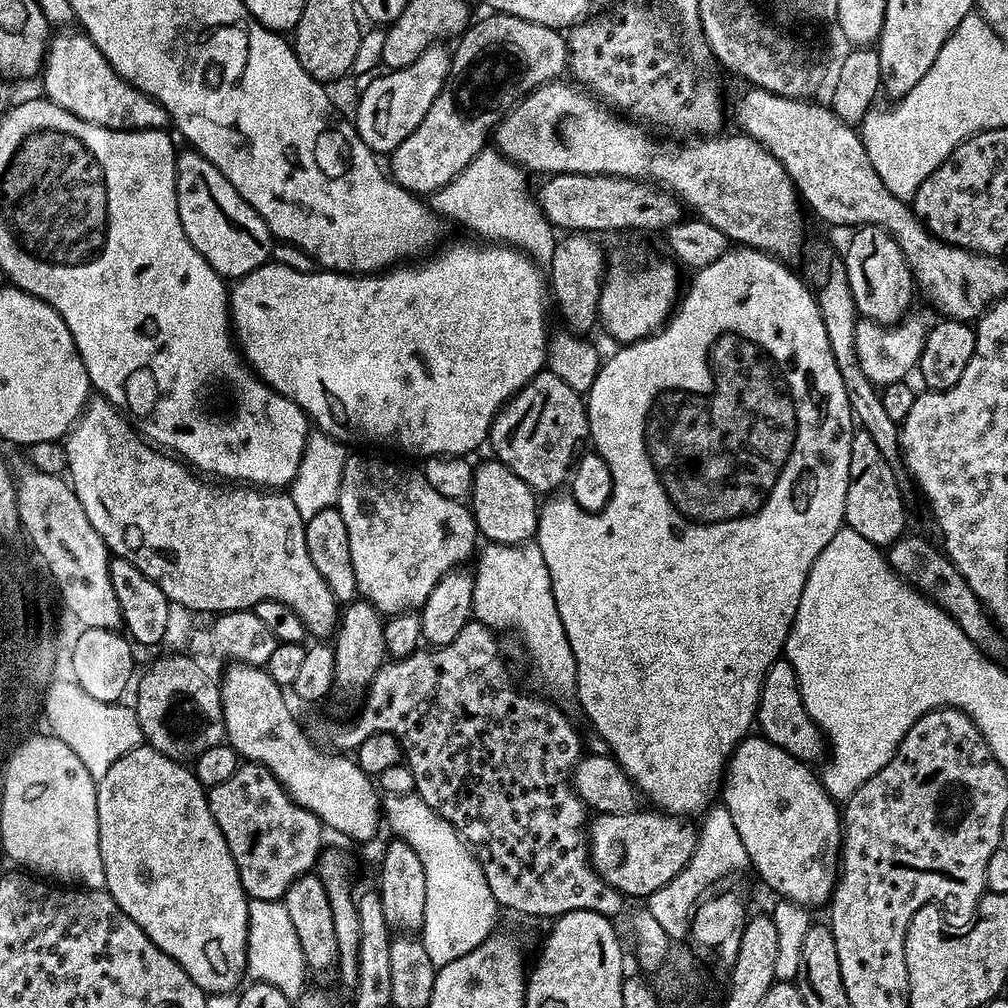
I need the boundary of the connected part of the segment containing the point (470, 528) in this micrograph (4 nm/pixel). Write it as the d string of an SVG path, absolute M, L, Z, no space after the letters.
M349 455L341 478L338 507L350 538L350 562L354 562L354 578L358 578L356 591L385 617L423 608L426 598L430 598L434 586L442 582L444 575L467 565L464 563L471 556L473 559L478 548L471 507L459 500L442 498L442 494L426 482L419 467L407 468L376 456Z

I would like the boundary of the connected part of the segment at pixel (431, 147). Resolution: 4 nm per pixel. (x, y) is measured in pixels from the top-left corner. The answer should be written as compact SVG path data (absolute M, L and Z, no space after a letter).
M488 14L485 20L475 24L476 21L455 41L456 52L454 48L450 56L448 76L444 79L438 98L434 98L434 106L426 110L426 118L418 122L414 134L406 137L387 157L387 167L392 179L407 192L431 194L446 186L479 152L484 151L496 125L516 101L538 86L559 80L565 75L568 41L561 29L503 14Z

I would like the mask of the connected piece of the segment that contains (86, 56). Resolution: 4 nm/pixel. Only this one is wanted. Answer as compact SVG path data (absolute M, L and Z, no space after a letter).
M72 30L57 31L60 33L57 36L55 33L49 39L48 53L44 55L42 81L44 80L43 95L47 100L62 106L62 110L70 110L70 114L82 118L82 122L90 122L94 126L102 126L103 128L118 130L119 132L139 132L141 128L164 130L169 127L168 112L153 96L146 95L146 93L138 90L130 82L126 82L126 78L119 76L114 70L114 66L110 66L110 62L106 62L102 50L98 50L98 46L94 46L92 39L84 35L83 31L68 31Z

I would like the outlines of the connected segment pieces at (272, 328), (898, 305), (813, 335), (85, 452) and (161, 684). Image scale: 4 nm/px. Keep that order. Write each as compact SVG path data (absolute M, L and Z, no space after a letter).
M456 240L453 244L448 244L445 248L437 247L431 254L425 255L423 258L417 259L415 262L404 262L399 266L393 266L385 271L375 274L349 274L347 272L329 272L327 270L315 270L316 272L299 272L296 268L291 268L288 264L275 264L269 262L258 266L250 274L241 276L235 281L230 288L230 319L234 329L234 339L244 357L248 361L252 371L256 373L260 379L266 381L278 394L282 394L286 398L290 398L295 404L303 406L305 409L311 410L316 408L316 420L319 431L324 432L334 439L347 442L349 445L360 444L404 444L404 448L412 456L420 456L419 458L427 458L429 456L462 456L467 457L468 452L472 452L480 443L484 444L489 439L492 420L495 419L496 413L515 396L518 390L522 390L522 386L526 386L532 379L545 371L546 361L548 359L548 342L550 339L550 331L548 332L548 304L550 308L550 292L546 287L546 276L542 271L541 265L531 260L526 253L521 252L519 248L505 246L499 242L476 242L480 244L471 244L468 240Z
M865 224L853 232L856 233L849 238L848 249L843 249L842 255L856 311L863 319L894 326L905 319L912 304L912 268L898 242L886 230L876 224Z
M732 246L721 256L714 258L714 262L697 267L696 277L687 281L678 303L663 328L646 336L642 340L635 340L632 344L617 347L612 357L605 359L600 366L598 378L594 378L594 386L586 394L588 410L588 434L594 451L605 460L613 476L613 492L608 504L600 512L587 512L572 499L571 495L552 494L548 500L539 505L536 518L536 535L534 543L542 550L542 558L546 558L546 566L550 570L550 582L554 590L554 602L558 606L558 618L562 618L562 626L566 630L566 638L570 638L570 650L576 655L576 694L580 700L580 708L588 715L590 723L596 727L596 732L608 743L607 751L622 766L622 770L631 778L645 801L652 800L651 807L673 818L692 818L695 812L703 813L717 799L722 788L722 781L728 766L728 758L741 740L753 731L756 724L756 707L760 701L762 682L766 678L766 670L775 660L781 659L784 643L792 629L794 618L798 614L798 602L802 602L802 590L806 586L806 578L810 574L810 566L814 566L814 558L826 550L826 542L834 538L836 531L845 527L844 511L846 510L846 486L850 482L850 442L854 431L854 417L852 407L848 405L846 386L842 382L842 374L838 374L838 366L834 354L830 350L830 338L826 338L826 326L822 322L820 307L816 304L816 297L809 285L799 275L788 269L785 261L778 260L767 252L759 252L756 248Z
M96 394L62 440L66 472L74 494L78 494L90 526L98 530L109 553L142 570L173 605L181 604L192 612L223 614L252 610L258 602L273 600L290 606L290 610L302 618L309 637L331 637L337 630L342 608L314 567L310 550L306 550L306 522L298 514L289 493L209 482L175 455L149 444L131 426L129 417L121 409Z
M188 656L162 657L141 678L140 685L139 680L135 685L134 707L141 737L162 754L181 762L195 761L203 752L226 740L220 680L204 669L199 659Z

